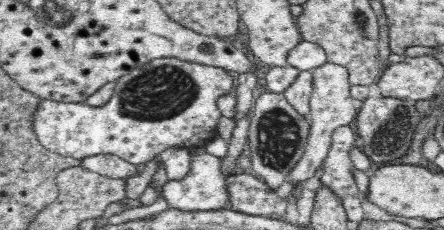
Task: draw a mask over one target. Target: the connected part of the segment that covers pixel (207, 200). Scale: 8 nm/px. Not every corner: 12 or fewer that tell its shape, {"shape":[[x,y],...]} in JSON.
{"shape":[[189,146],[191,167],[163,196],[183,211],[229,207],[221,161]]}

